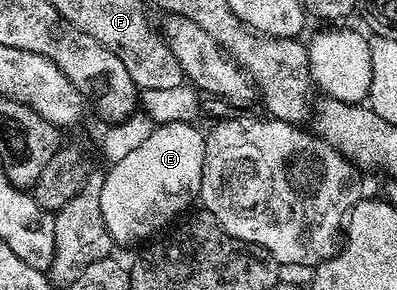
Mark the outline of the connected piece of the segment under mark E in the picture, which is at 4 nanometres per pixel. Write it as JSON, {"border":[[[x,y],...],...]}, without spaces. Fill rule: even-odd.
{"border":[[[187,122],[157,125],[142,146],[114,162],[109,173],[104,174],[100,210],[116,244],[131,245],[154,238],[178,220],[193,201],[196,202],[202,187],[206,155],[206,136],[196,127]]]}

